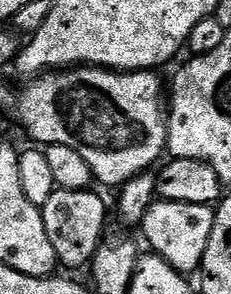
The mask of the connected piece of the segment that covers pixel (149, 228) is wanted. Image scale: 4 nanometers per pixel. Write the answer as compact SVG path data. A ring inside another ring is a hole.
M156 199L145 214L141 231L152 253L161 257L173 270L184 274L198 273L205 258L205 246L209 246L209 234L213 234L215 208L209 204L169 202Z

